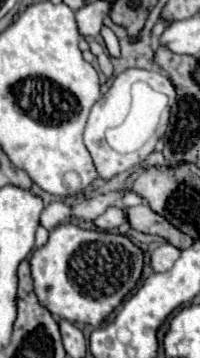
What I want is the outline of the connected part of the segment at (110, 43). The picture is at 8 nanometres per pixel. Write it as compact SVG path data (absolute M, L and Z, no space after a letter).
M103 25L101 29L101 35L103 36L105 46L109 52L109 55L111 57L118 58L120 56L120 46L118 38L114 34L114 32L107 26Z

